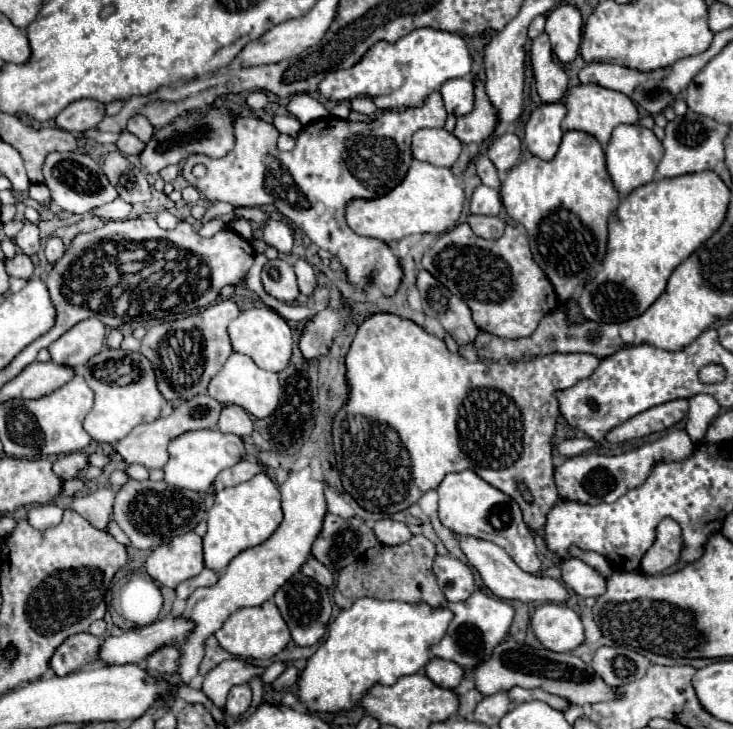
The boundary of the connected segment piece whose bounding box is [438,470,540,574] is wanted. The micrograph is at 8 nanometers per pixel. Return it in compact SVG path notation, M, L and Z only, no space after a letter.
M472 470L448 474L438 486L438 496L440 496L440 508L438 508L440 522L448 530L460 536L474 536L474 538L482 538L482 540L498 544L510 554L510 558L522 570L530 574L536 574L540 570L540 560L536 556L536 544L534 544L532 530L524 524L520 506L510 496L506 496L498 488L484 482Z

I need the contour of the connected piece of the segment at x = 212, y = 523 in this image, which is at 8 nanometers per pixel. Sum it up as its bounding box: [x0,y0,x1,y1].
[204,474,282,572]

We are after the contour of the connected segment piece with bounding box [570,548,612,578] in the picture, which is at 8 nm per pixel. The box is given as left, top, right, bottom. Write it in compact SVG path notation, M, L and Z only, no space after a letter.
M570 548L570 556L584 560L588 566L592 566L592 568L594 568L600 576L604 576L604 578L610 578L610 574L612 574L610 564L608 564L606 558L602 558L600 554L578 554L578 548Z

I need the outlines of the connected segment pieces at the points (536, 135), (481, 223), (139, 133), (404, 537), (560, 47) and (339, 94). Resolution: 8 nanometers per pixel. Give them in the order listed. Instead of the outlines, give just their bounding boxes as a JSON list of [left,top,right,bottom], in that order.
[[524,102,566,160],[468,214,506,240],[126,116,154,142],[374,518,412,546],[546,4,582,64],[320,28,472,109]]

